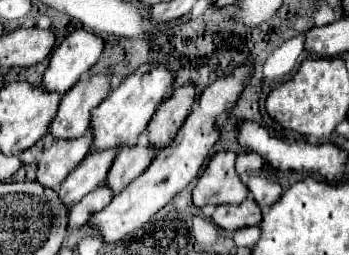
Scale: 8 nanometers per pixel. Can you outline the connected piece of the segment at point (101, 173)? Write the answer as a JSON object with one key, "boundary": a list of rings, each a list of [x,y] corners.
{"boundary":[[[104,150],[88,154],[62,182],[58,196],[64,202],[64,206],[72,206],[80,202],[88,192],[92,192],[96,186],[100,186],[112,166],[112,160],[118,150]]]}

